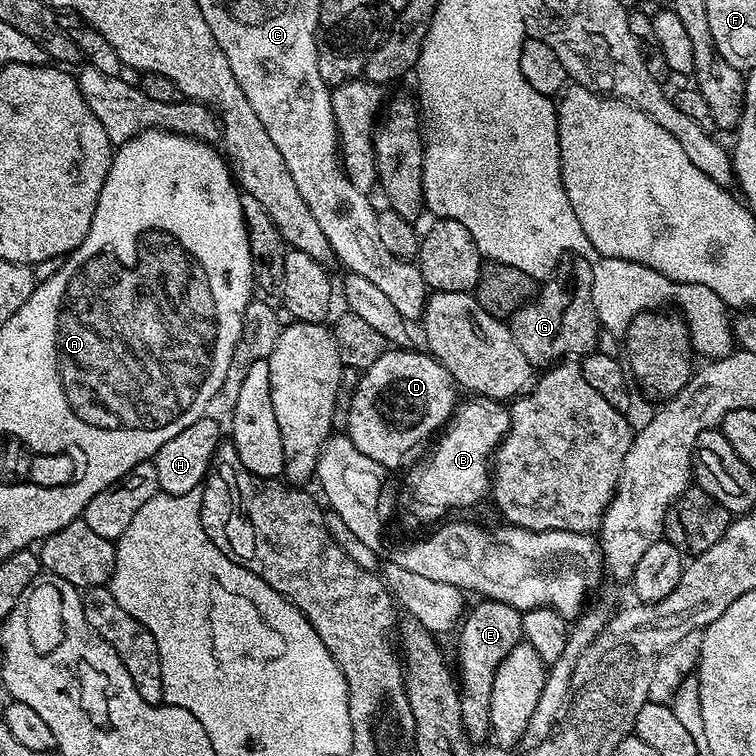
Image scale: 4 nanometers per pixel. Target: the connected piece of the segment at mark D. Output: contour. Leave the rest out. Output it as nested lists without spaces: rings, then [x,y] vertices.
[[[393,347],[385,350],[382,358],[374,362],[374,366],[363,369],[350,406],[346,434],[354,442],[354,446],[358,446],[362,454],[366,454],[366,458],[374,458],[374,462],[378,462],[385,470],[402,467],[407,462],[408,455],[419,444],[427,445],[452,419],[458,404],[458,385],[446,366],[439,364],[427,351],[412,351],[407,347]]]

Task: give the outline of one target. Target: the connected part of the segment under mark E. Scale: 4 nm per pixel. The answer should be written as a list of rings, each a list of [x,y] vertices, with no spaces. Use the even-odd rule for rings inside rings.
[[[481,599],[467,609],[462,623],[459,625],[460,649],[456,656],[460,659],[458,664],[458,691],[460,693],[460,706],[462,708],[462,722],[468,729],[468,735],[487,737],[491,726],[491,691],[494,685],[494,676],[502,660],[510,650],[524,640],[522,630],[522,613],[514,606],[498,600]]]

